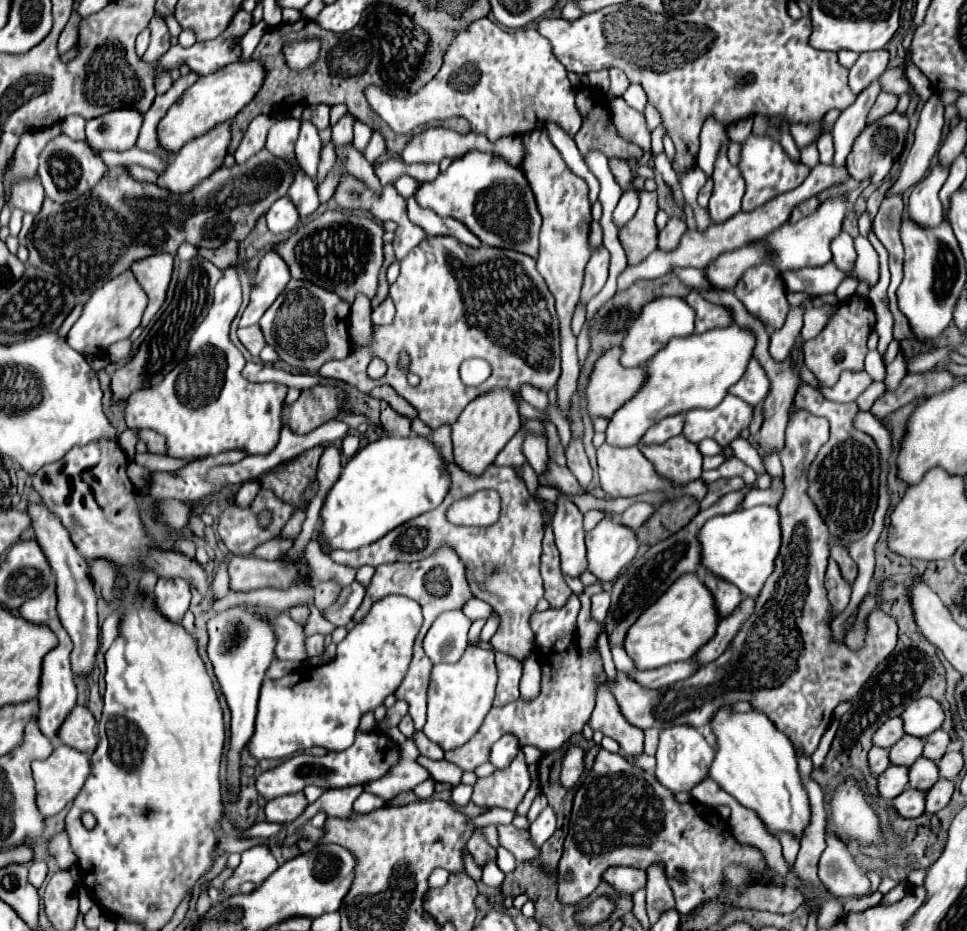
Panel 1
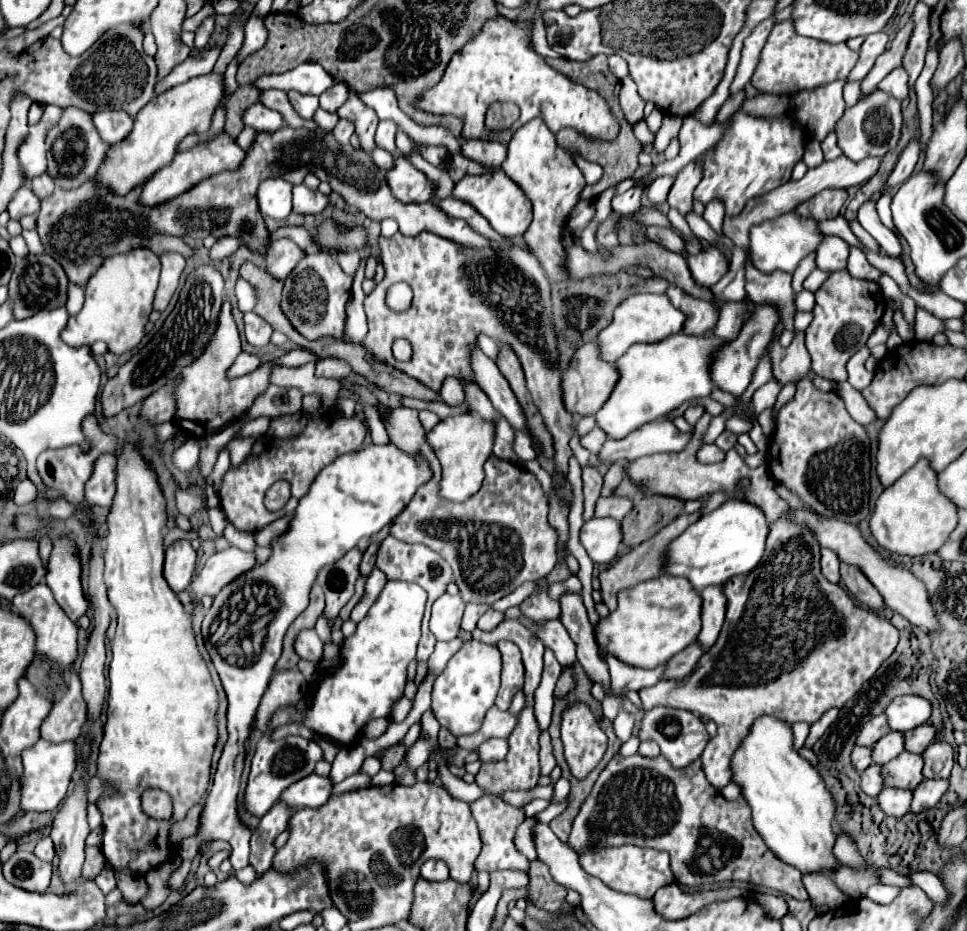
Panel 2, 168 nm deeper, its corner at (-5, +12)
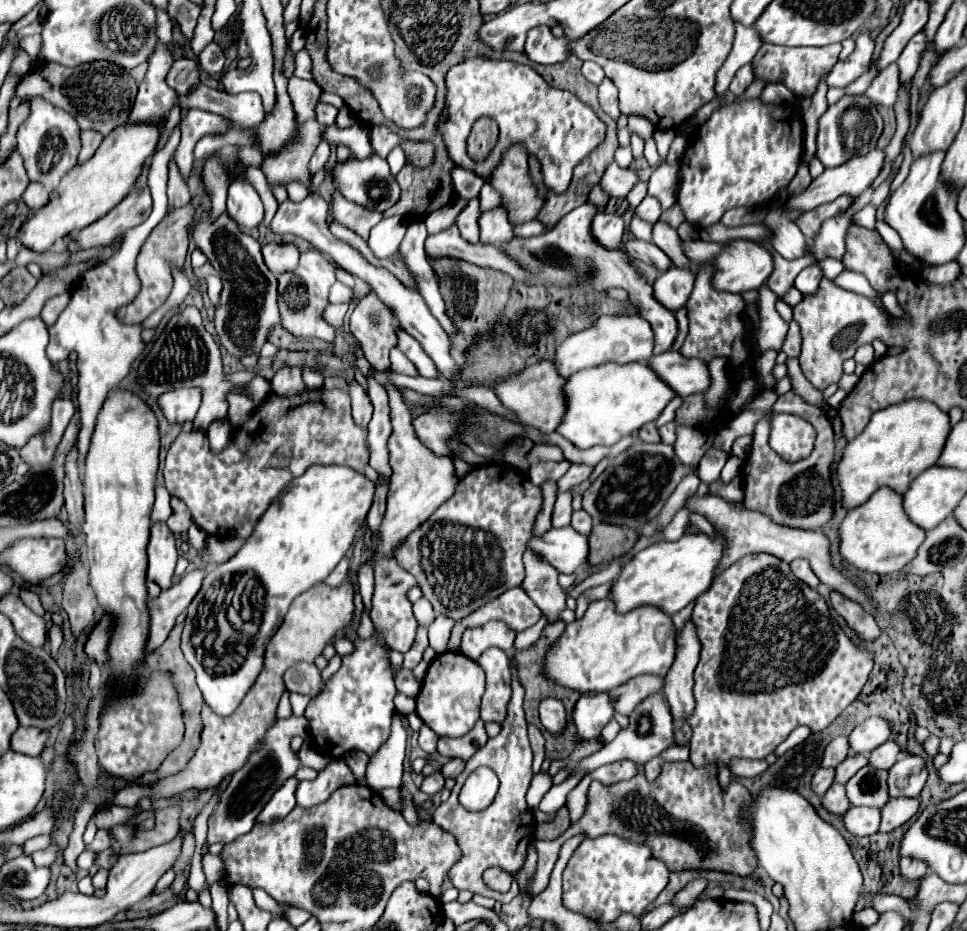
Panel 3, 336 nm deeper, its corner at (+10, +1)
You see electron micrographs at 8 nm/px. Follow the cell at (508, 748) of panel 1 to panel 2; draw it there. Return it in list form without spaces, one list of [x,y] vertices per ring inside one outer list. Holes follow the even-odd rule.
[[[491,738],[479,746],[481,762],[499,762],[507,756],[507,740],[505,738]]]

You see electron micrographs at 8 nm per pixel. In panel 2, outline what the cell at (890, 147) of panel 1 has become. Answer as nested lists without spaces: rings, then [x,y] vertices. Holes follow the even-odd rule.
[[[875,90],[871,96],[861,98],[855,106],[845,110],[845,116],[837,122],[835,132],[839,138],[839,146],[847,158],[853,162],[865,160],[867,156],[885,156],[889,150],[897,146],[899,132],[901,132],[901,102],[893,96],[887,96],[881,90]]]

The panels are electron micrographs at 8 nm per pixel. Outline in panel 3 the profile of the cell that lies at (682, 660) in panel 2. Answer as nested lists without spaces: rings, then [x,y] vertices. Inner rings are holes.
[[[640,675],[616,687],[614,691],[608,691],[608,695],[616,695],[616,713],[630,715],[644,697],[656,691],[662,691],[662,685],[664,685],[664,679],[656,675]]]

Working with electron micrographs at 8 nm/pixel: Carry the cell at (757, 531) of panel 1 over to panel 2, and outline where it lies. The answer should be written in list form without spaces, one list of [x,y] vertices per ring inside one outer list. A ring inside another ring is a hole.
[[[727,500],[723,506],[701,516],[669,544],[667,574],[687,578],[697,592],[711,584],[725,584],[731,576],[751,572],[763,560],[767,532],[769,524],[763,510],[751,502]]]

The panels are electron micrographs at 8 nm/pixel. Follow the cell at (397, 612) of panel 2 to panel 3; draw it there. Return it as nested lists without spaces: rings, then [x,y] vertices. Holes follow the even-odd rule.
[[[382,635],[354,641],[354,653],[342,657],[340,671],[326,681],[326,689],[308,703],[306,719],[310,721],[312,741],[323,754],[342,757],[348,751],[364,751],[374,755],[390,737],[390,723],[394,713],[394,679],[390,671],[388,645]]]

